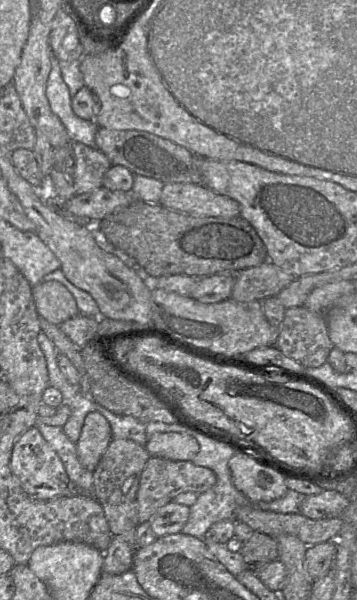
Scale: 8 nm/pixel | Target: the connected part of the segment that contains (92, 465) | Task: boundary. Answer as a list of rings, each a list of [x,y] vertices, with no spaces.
[[[99,412],[88,413],[76,442],[81,465],[87,471],[94,472],[111,441],[112,432],[108,421]]]

